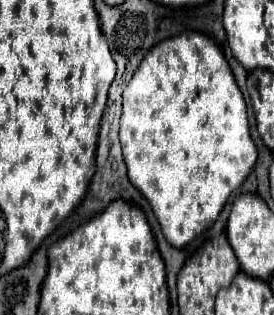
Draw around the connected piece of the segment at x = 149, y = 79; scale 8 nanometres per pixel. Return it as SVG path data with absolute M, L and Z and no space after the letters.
M200 32L168 38L148 50L124 88L120 136L128 178L152 204L166 240L176 248L186 246L218 218L224 202L244 182L258 158L248 130L246 102L230 64L214 40Z

